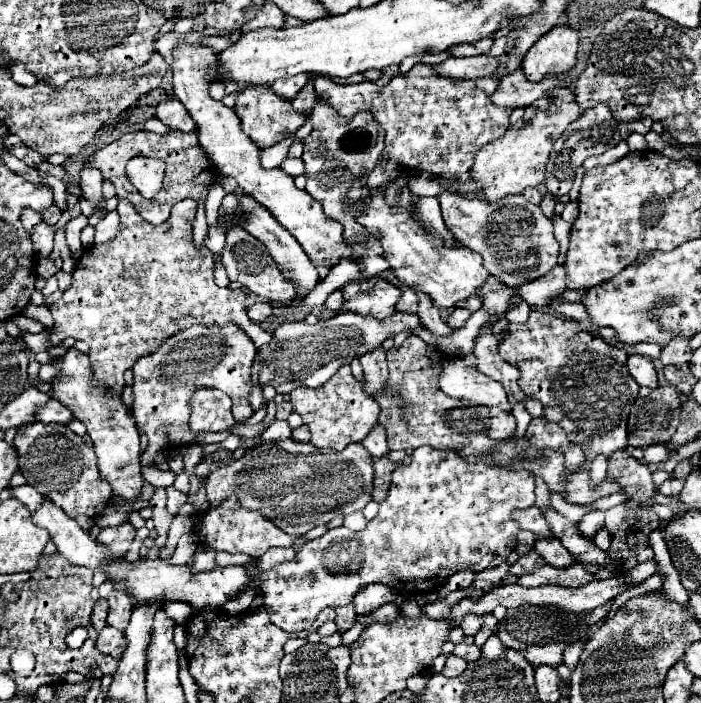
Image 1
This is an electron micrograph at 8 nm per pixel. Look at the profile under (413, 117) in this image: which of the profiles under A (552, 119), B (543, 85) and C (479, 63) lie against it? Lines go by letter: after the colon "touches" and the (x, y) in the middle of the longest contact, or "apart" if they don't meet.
A: touches (484, 145)
B: touches (493, 94)
C: touches (461, 78)

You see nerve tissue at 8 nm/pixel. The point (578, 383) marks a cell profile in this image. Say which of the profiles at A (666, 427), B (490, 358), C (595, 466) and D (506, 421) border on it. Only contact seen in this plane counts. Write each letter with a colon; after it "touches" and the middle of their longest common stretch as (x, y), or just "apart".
A: touches (627, 418)
B: touches (512, 365)
C: touches (597, 455)
D: apart

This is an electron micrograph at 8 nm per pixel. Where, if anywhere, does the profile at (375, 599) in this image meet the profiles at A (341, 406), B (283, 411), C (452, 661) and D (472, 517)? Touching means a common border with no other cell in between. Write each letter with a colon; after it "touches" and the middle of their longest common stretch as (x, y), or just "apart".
A: apart
B: apart
C: apart
D: touches (373, 583)

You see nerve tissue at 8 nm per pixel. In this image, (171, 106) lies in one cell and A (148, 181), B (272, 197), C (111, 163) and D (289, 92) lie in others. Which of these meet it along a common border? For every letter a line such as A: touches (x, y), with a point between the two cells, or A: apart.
A: apart
B: touches (186, 110)
C: touches (181, 130)
D: apart

